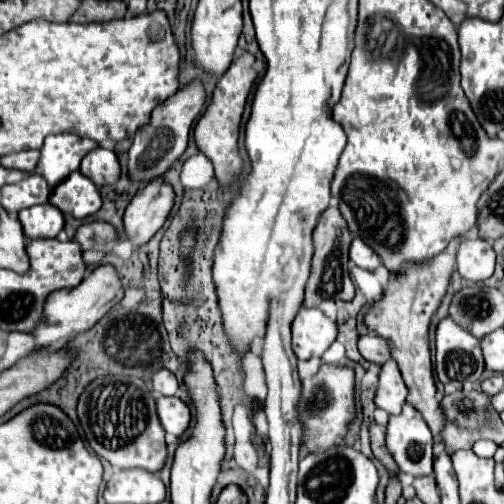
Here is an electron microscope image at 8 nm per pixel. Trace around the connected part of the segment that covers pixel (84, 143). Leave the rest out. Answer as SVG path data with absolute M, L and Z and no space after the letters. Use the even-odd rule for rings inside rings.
M75 134L47 136L35 172L39 172L47 184L51 184L51 188L55 188L55 184L63 182L71 172L79 170L81 158L91 148L97 148L93 140L79 138Z

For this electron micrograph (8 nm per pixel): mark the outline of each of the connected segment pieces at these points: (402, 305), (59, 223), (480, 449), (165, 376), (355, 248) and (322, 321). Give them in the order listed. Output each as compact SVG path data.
M453 240L449 244L449 248L441 254L435 256L431 262L427 264L411 264L403 270L401 276L389 280L389 288L383 294L381 302L375 304L367 316L365 316L365 324L369 326L369 330L373 330L375 334L383 336L389 340L391 346L391 356L397 362L403 380L409 388L409 396L407 402L423 416L423 420L427 422L435 444L441 444L441 430L447 424L445 412L441 410L439 400L435 398L435 382L433 382L433 370L431 370L431 358L429 358L429 324L433 314L437 312L441 298L447 292L449 286L449 276L451 276L451 266L455 262L455 250L459 246L459 240Z
M49 202L21 210L19 220L29 240L55 238L63 230L63 224L65 224L63 212L59 212L59 208L55 208Z
M480 440L473 445L473 452L483 458L492 458L497 450L498 446L489 440Z
M161 368L159 372L155 372L155 376L151 378L151 384L153 384L153 390L161 392L163 396L173 396L179 388L177 378L167 368Z
M353 238L349 258L363 270L375 270L381 264L379 256L375 252L371 252L371 248L367 248L367 244L363 244L363 240L359 240L359 238Z
M301 308L293 320L293 352L299 360L321 358L323 352L335 342L337 338L337 322L327 318L319 308Z

